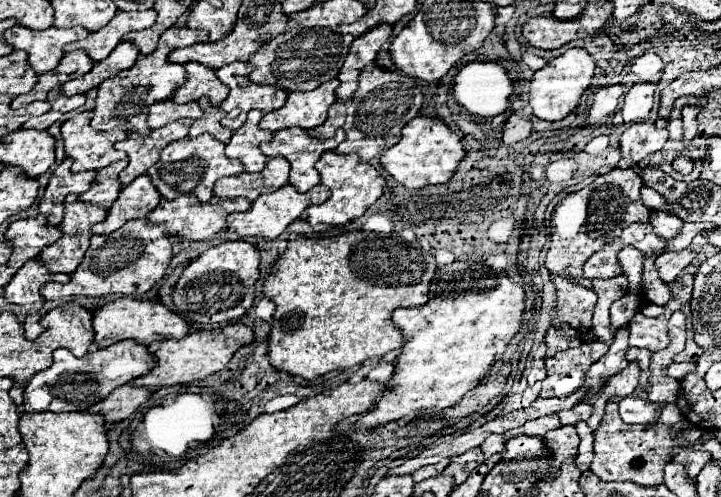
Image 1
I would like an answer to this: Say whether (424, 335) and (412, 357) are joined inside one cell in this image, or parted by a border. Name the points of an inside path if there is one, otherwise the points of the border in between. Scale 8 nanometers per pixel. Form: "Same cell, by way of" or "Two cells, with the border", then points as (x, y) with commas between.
Same cell, by way of (418, 346)

